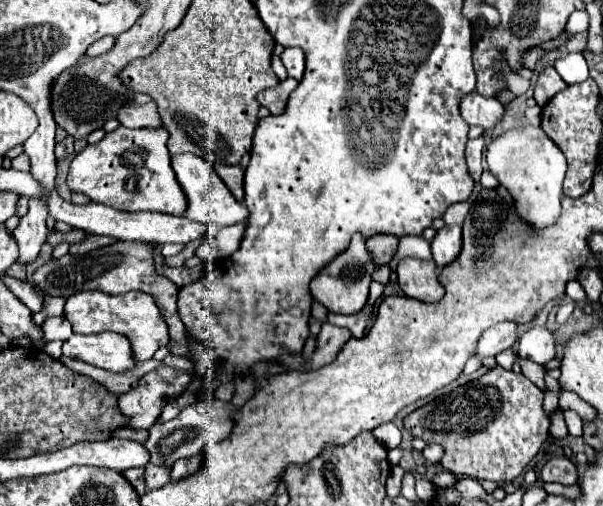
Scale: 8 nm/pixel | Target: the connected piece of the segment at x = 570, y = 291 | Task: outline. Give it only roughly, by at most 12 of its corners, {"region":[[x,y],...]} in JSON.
{"region":[[577,280],[566,286],[566,294],[573,300],[587,296]]}

